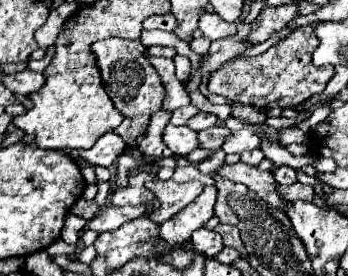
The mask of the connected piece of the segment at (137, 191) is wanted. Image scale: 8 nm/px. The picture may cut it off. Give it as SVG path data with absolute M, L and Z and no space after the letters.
M136 172L134 176L130 176L130 184L128 188L120 188L112 194L112 204L114 206L138 206L138 204L148 204L154 200L154 194L144 186L146 180L158 180L156 176L152 176L150 172Z

